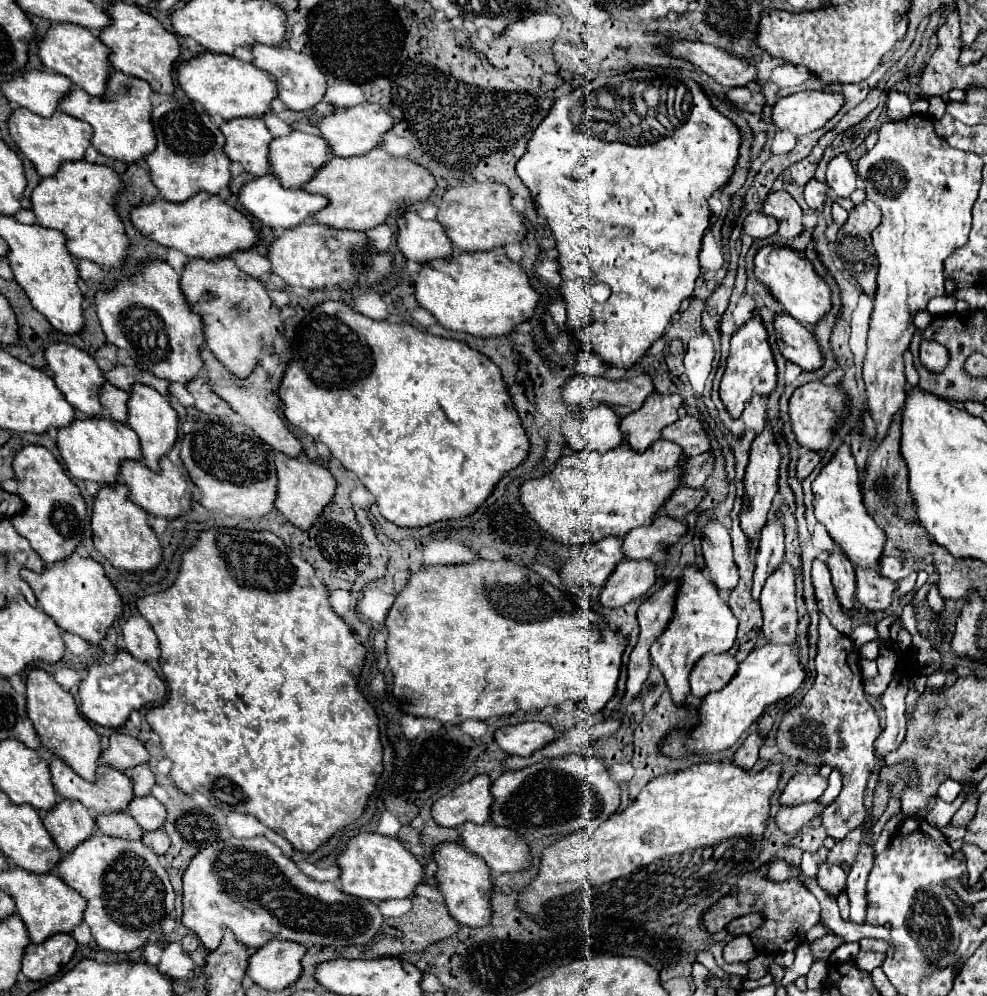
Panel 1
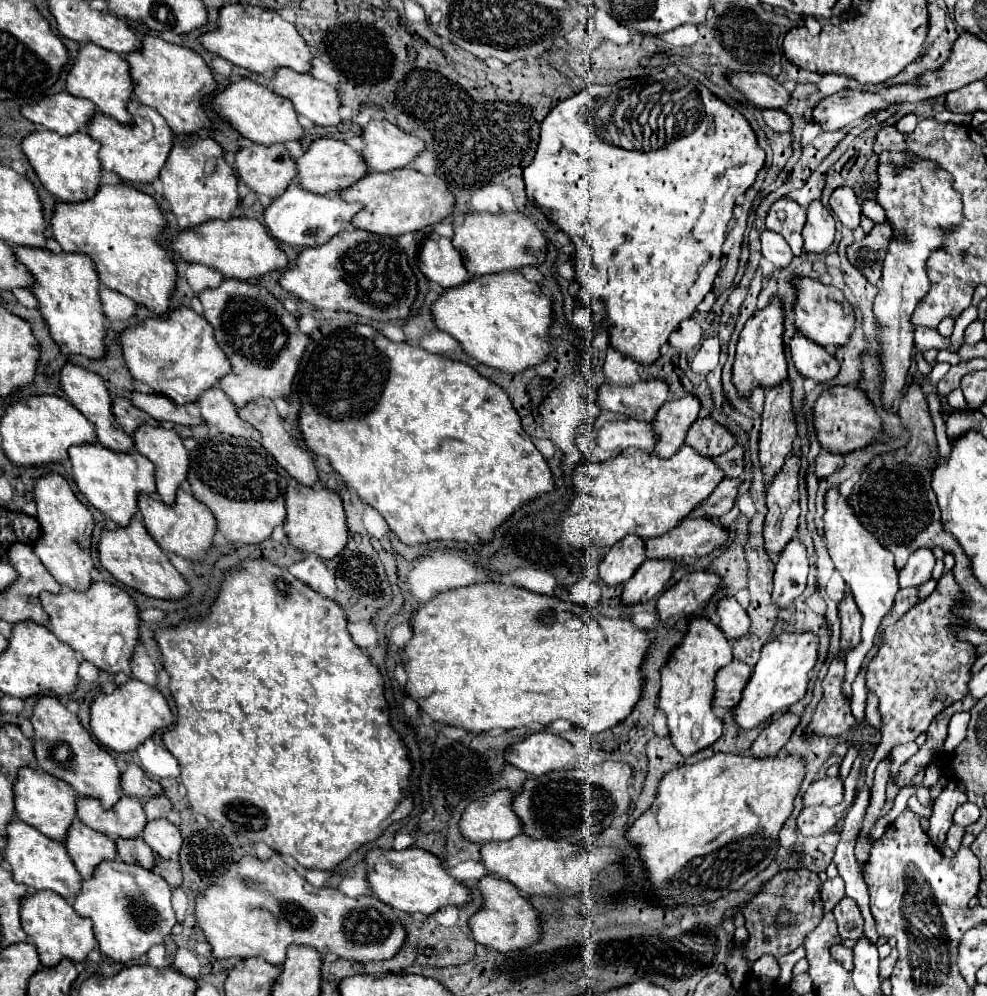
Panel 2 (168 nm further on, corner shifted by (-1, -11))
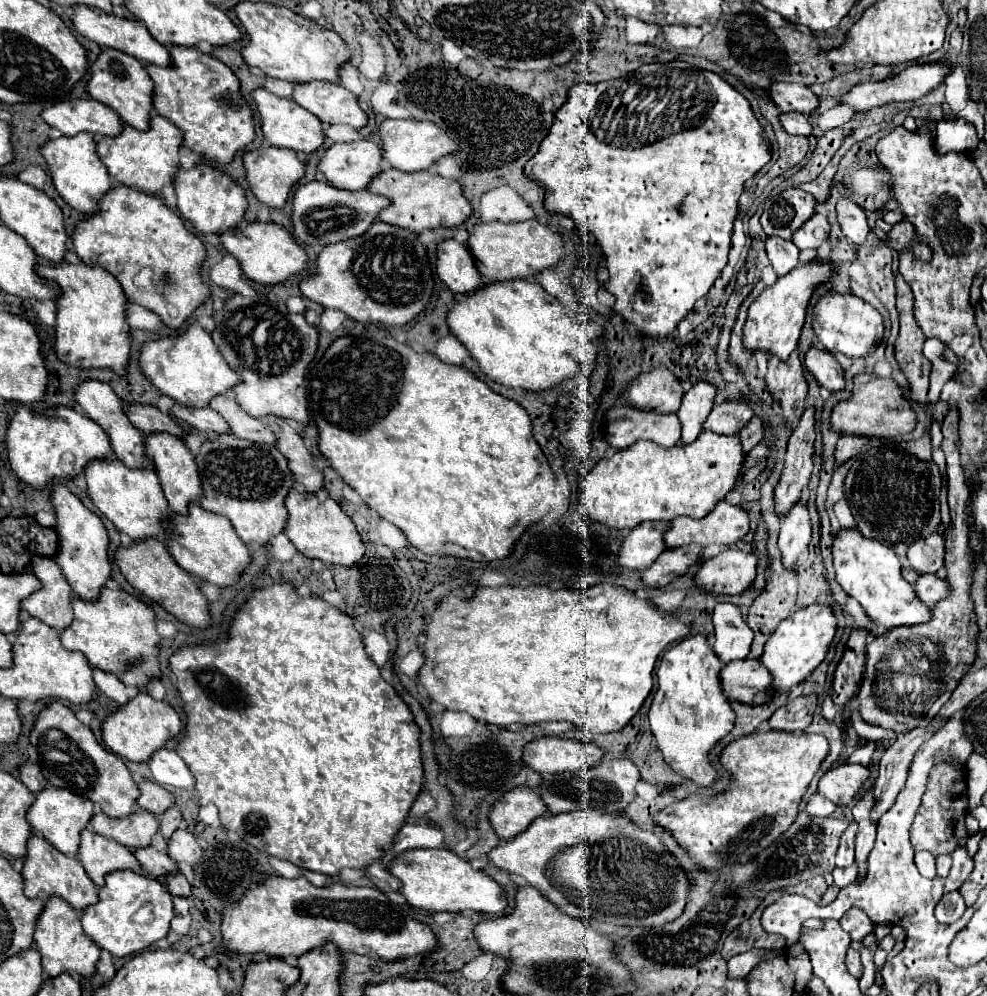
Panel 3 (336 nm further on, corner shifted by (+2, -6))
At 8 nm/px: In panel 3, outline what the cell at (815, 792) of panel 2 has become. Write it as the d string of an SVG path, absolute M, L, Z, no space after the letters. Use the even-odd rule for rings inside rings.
M841 764L821 776L817 794L829 798L835 804L849 804L861 790L863 782L869 778L869 768L859 764Z

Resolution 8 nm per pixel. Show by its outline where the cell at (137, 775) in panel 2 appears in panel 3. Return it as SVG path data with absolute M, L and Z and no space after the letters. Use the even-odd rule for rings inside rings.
M141 780L137 786L139 786L139 792L141 792L141 796L137 798L139 808L151 810L153 814L161 814L161 810L167 810L169 806L173 806L171 792L167 792L159 784L155 784L151 780Z

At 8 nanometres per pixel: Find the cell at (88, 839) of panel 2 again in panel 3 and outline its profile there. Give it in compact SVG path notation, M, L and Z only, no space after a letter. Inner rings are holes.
M83 828L81 830L81 842L79 842L79 862L83 864L87 876L101 886L105 874L113 870L133 870L143 874L137 858L133 852L105 836L93 834L93 830Z

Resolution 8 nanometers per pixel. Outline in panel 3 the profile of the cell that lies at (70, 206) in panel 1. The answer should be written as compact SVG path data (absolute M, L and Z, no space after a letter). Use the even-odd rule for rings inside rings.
M121 184L103 194L103 198L97 202L97 208L99 210L95 214L85 216L73 228L71 240L77 256L85 264L95 262L109 274L113 274L115 280L121 284L129 302L141 304L147 310L155 312L165 326L179 328L187 320L187 316L209 296L209 288L199 278L199 266L205 258L205 248L201 240L195 234L191 234L185 228L183 220L173 210L169 210L159 198Z

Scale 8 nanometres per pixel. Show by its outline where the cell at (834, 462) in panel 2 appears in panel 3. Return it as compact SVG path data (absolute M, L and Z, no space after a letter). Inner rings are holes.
M841 436L835 446L835 462L837 464L847 462L851 456L855 456L865 446L865 442L867 438L861 438L861 436Z

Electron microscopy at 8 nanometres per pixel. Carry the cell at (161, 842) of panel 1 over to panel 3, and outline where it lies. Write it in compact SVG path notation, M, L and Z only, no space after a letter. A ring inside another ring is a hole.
M173 872L173 874L167 874L161 878L161 882L167 886L167 890L173 894L173 896L189 896L191 894L191 886L185 878L183 872Z

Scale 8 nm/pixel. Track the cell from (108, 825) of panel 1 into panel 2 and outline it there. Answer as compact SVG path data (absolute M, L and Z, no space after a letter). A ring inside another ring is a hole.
M142 837L136 839L118 839L116 841L116 849L118 849L118 857L124 863L132 863L132 865L140 865L144 869L152 869L154 867L154 851L144 843Z

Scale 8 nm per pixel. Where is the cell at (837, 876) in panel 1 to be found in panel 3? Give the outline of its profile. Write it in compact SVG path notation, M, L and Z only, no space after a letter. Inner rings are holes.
M851 908L847 914L843 914L839 922L841 922L841 928L851 936L851 940L857 940L857 942L863 940L863 936L873 930L873 922L861 908Z

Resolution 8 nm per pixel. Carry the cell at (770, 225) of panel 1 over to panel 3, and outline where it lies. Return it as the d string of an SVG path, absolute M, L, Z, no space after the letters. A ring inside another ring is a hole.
M769 236L765 240L765 250L767 250L767 256L771 260L771 266L775 268L775 272L779 276L785 276L787 272L791 272L797 266L799 248L793 242L787 242L787 240L777 238L777 236Z

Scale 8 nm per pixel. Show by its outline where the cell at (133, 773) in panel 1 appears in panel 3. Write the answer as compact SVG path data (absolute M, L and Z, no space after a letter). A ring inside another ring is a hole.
M171 806L159 816L159 822L161 822L159 832L163 834L163 838L169 838L169 834L173 834L173 830L177 830L181 824L181 810L177 806Z

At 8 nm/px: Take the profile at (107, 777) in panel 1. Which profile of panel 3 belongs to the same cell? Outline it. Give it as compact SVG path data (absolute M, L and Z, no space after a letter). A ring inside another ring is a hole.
M135 810L125 818L109 818L103 812L93 814L89 822L95 834L107 836L127 848L141 848L151 844L151 836L159 830L157 816L149 810Z

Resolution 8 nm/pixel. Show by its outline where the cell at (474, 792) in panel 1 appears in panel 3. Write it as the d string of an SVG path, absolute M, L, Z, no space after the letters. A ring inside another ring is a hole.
M517 786L495 800L489 808L489 822L501 840L509 840L527 830L527 826L545 812L545 804L531 788Z

